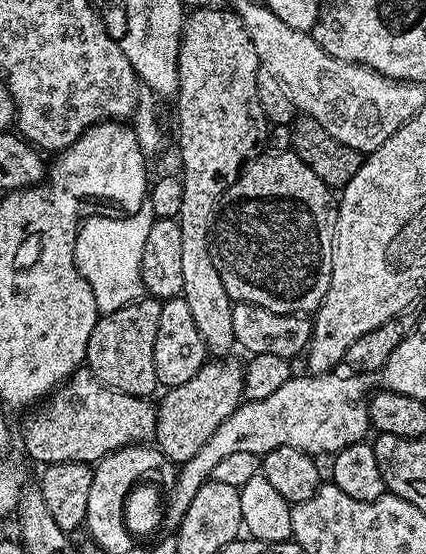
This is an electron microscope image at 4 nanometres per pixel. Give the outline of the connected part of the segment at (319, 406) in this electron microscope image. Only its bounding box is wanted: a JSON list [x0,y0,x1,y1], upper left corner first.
[165,371,372,530]

